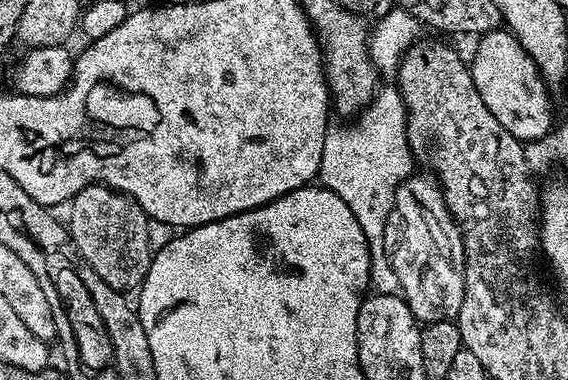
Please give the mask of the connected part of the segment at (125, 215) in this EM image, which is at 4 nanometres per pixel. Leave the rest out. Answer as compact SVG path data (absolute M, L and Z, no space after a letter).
M97 184L78 192L69 202L69 209L66 225L82 259L113 290L137 290L147 277L154 254L148 238L149 217L143 208L126 193Z

